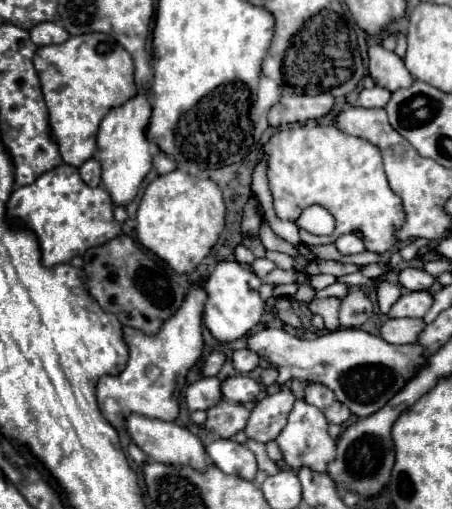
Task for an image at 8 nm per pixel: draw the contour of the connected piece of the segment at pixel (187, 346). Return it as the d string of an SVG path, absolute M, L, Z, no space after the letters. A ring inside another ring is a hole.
M195 282L187 292L179 310L169 316L157 334L149 336L137 328L125 326L123 338L129 348L129 360L119 374L105 374L97 380L95 396L101 414L115 426L121 428L129 414L143 414L147 418L159 420L175 420L179 414L175 388L179 374L187 376L187 370L201 358L203 336L201 336L201 314L207 300L205 282ZM177 408L177 414L175 414Z

